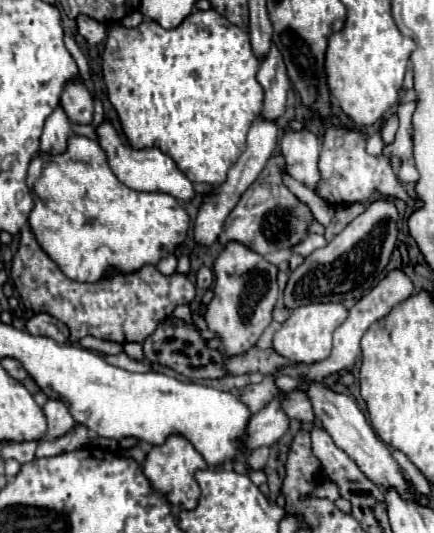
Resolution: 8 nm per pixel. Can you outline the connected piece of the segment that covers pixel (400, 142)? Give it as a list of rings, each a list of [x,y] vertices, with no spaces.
[[[401,103],[397,109],[399,117],[399,129],[395,133],[393,143],[385,145],[381,155],[373,157],[365,151],[367,135],[361,129],[347,129],[347,127],[329,127],[323,137],[323,147],[319,155],[319,187],[315,193],[337,205],[353,205],[363,203],[369,205],[375,197],[379,199],[405,199],[407,193],[403,189],[403,183],[395,179],[395,169],[391,165],[391,157],[397,157],[401,161],[409,161],[413,155],[413,143],[411,143],[411,115],[415,111],[415,103]]]

